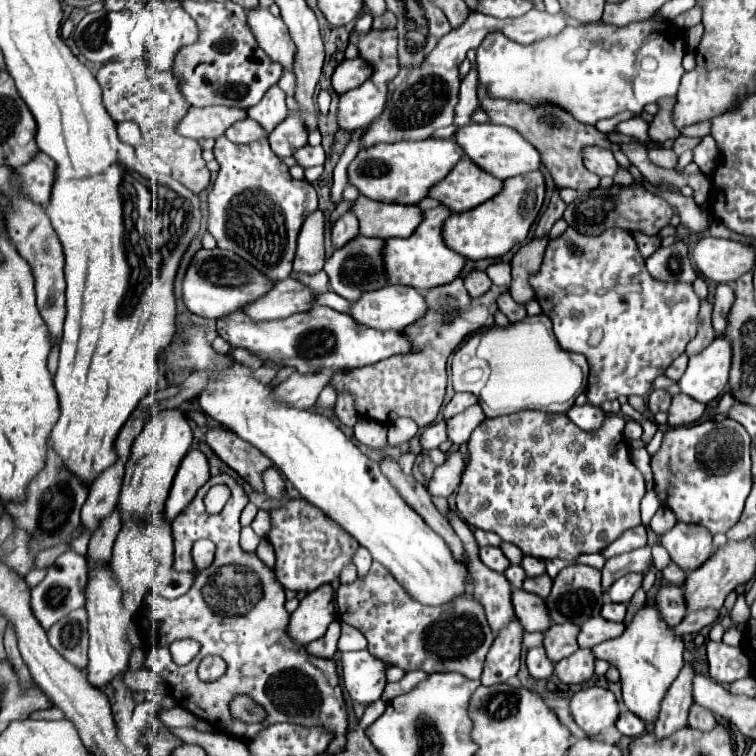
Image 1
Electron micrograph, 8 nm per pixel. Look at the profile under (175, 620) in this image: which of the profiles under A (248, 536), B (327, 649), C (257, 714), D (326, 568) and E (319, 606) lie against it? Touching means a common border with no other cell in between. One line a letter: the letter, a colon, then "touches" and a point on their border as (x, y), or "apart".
A: touches (241, 544)
B: touches (314, 655)
C: touches (254, 702)
D: touches (278, 579)
E: touches (289, 636)

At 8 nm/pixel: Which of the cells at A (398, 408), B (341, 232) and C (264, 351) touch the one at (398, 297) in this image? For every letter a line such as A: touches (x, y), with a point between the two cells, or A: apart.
A: touches (425, 312)
B: apart
C: touches (371, 326)

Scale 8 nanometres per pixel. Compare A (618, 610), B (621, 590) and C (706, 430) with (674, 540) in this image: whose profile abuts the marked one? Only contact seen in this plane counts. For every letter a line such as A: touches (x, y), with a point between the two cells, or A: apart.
A: apart
B: apart
C: touches (698, 525)

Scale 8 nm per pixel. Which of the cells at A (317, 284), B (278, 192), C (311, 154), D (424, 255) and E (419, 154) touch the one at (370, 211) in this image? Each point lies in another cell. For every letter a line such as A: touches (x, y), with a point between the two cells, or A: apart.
A: apart
B: apart
C: apart
D: touches (412, 233)
E: touches (387, 201)

